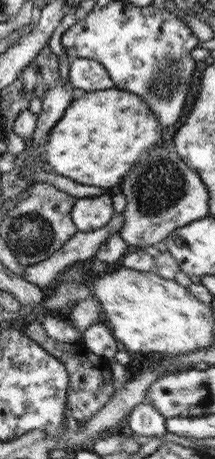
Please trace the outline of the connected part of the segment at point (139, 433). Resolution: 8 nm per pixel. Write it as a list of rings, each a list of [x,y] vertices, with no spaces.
[[[140,403],[128,416],[128,428],[136,437],[160,437],[166,433],[166,419],[150,403]]]

